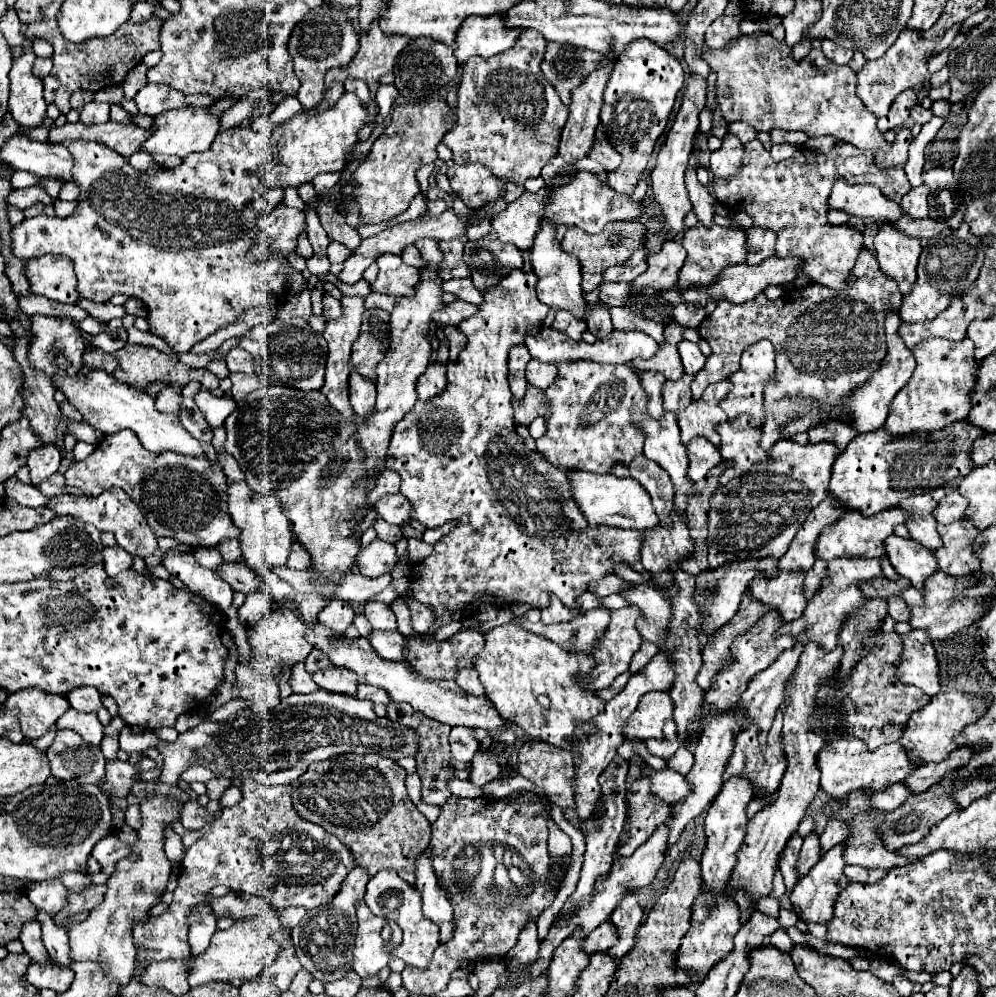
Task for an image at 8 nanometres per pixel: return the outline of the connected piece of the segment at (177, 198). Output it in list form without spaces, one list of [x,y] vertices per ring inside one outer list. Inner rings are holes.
[[[233,127],[229,131],[223,131],[215,137],[215,141],[211,143],[211,147],[203,153],[193,153],[191,157],[185,157],[183,163],[175,169],[149,169],[145,173],[135,171],[127,159],[123,159],[121,155],[117,155],[115,151],[111,151],[109,147],[101,145],[101,143],[83,143],[83,141],[71,141],[71,143],[63,143],[67,145],[67,149],[71,151],[71,155],[75,157],[75,167],[73,167],[73,179],[81,189],[79,195],[79,209],[75,211],[75,215],[61,219],[61,217],[47,217],[37,215],[33,219],[25,219],[23,223],[15,225],[11,231],[11,239],[13,239],[13,255],[17,255],[19,259],[31,259],[31,257],[39,257],[45,253],[61,253],[67,255],[69,259],[73,259],[75,263],[75,273],[77,273],[77,289],[81,293],[81,297],[91,299],[91,301],[109,301],[109,297],[113,297],[115,293],[125,293],[129,297],[137,297],[147,305],[147,321],[149,327],[155,335],[159,335],[169,347],[173,347],[179,353],[187,353],[195,343],[203,341],[205,337],[209,337],[211,333],[215,333],[217,329],[235,323],[239,319],[239,315],[251,307],[265,307],[265,305],[273,305],[279,303],[281,297],[285,295],[285,267],[289,267],[285,255],[267,255],[263,261],[251,263],[245,261],[245,251],[251,247],[253,235],[257,233],[257,217],[261,211],[273,211],[279,203],[283,203],[283,189],[269,189],[265,187],[259,177],[257,171],[263,163],[271,161],[271,147],[269,147],[269,139],[263,133],[253,131],[251,127]]]

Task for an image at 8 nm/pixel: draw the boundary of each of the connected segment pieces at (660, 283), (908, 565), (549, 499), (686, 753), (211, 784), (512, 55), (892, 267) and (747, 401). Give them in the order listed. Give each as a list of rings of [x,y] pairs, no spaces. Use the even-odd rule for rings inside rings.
[[[667,241],[663,243],[661,251],[649,255],[649,267],[643,275],[639,275],[639,279],[635,279],[635,287],[645,287],[645,285],[653,285],[655,289],[671,289],[677,285],[679,279],[679,271],[685,263],[685,249],[681,243],[677,241]]]
[[[891,535],[887,539],[887,557],[897,573],[911,581],[911,585],[923,593],[923,583],[937,571],[935,555],[931,549],[915,543],[913,539],[903,539]]]
[[[513,269],[499,285],[485,291],[485,301],[479,311],[459,325],[459,331],[467,337],[467,347],[457,361],[447,364],[447,389],[431,401],[417,401],[415,407],[395,423],[389,451],[381,465],[381,469],[399,473],[401,495],[411,501],[413,519],[427,527],[439,527],[451,519],[459,519],[459,525],[435,543],[431,557],[421,561],[419,567],[413,567],[411,593],[417,601],[433,605],[437,623],[424,634],[426,640],[407,638],[407,659],[417,673],[429,679],[455,679],[455,667],[473,667],[475,655],[479,655],[479,647],[485,643],[483,635],[471,629],[461,629],[451,639],[439,643],[431,639],[435,627],[471,615],[483,603],[495,607],[527,603],[545,609],[551,603],[551,595],[557,595],[567,609],[585,613],[577,599],[587,591],[589,581],[613,573],[617,563],[639,563],[645,529],[625,531],[601,525],[589,527],[579,507],[575,507],[575,499],[571,499],[567,471],[551,467],[539,451],[529,451],[515,429],[517,423],[511,407],[513,395],[507,383],[507,355],[515,343],[523,345],[527,335],[539,335],[543,319],[549,313],[549,307],[537,299],[535,281],[537,277],[533,273]]]
[[[680,747],[677,752],[667,760],[667,766],[682,775],[686,775],[694,764],[694,756],[692,751],[687,748]]]
[[[215,777],[215,779],[207,781],[205,785],[207,785],[207,797],[209,797],[209,799],[217,799],[217,801],[219,801],[219,799],[223,797],[225,789],[231,785],[231,781],[229,781],[229,779],[225,779],[225,777]]]
[[[519,29],[519,39],[511,49],[491,59],[475,57],[463,65],[457,121],[443,137],[443,143],[453,151],[453,161],[457,165],[479,161],[495,177],[521,185],[529,177],[539,177],[541,169],[549,163],[549,159],[555,157],[563,123],[567,123],[567,107],[561,103],[555,87],[551,87],[551,83],[543,79],[541,63],[543,63],[545,49],[547,49],[547,41],[537,31]]]
[[[881,225],[879,233],[875,235],[875,255],[881,265],[881,271],[895,279],[899,291],[907,295],[917,279],[917,259],[921,253],[919,239],[905,237],[891,225]]]
[[[761,339],[759,343],[751,345],[743,353],[743,357],[741,357],[741,369],[735,375],[731,375],[733,389],[723,399],[721,409],[729,415],[729,419],[735,419],[741,413],[747,413],[749,421],[753,425],[761,427],[763,425],[763,387],[767,387],[767,383],[771,383],[771,379],[775,379],[775,349],[771,347],[771,341]]]

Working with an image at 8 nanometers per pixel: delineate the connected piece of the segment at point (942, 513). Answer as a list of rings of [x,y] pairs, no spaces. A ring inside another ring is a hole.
[[[951,491],[947,493],[945,499],[939,501],[939,507],[935,509],[933,515],[941,525],[949,525],[953,521],[963,519],[965,509],[967,509],[967,499],[963,499],[963,495],[959,495],[957,491]]]

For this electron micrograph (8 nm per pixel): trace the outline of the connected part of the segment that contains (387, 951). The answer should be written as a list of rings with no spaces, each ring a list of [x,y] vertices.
[[[365,903],[357,905],[357,935],[355,935],[355,947],[353,947],[353,971],[361,979],[369,979],[373,975],[379,975],[381,969],[389,965],[393,959],[391,949],[399,945],[401,929],[393,923],[393,937],[389,941],[381,939],[381,929],[389,925],[387,919],[375,917]]]

